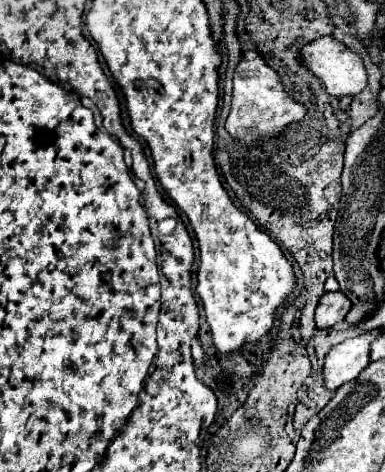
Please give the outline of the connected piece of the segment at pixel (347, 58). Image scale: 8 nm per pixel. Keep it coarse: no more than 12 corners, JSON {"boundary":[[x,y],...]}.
{"boundary":[[334,36],[306,44],[304,64],[338,98],[360,94],[360,54]]}

